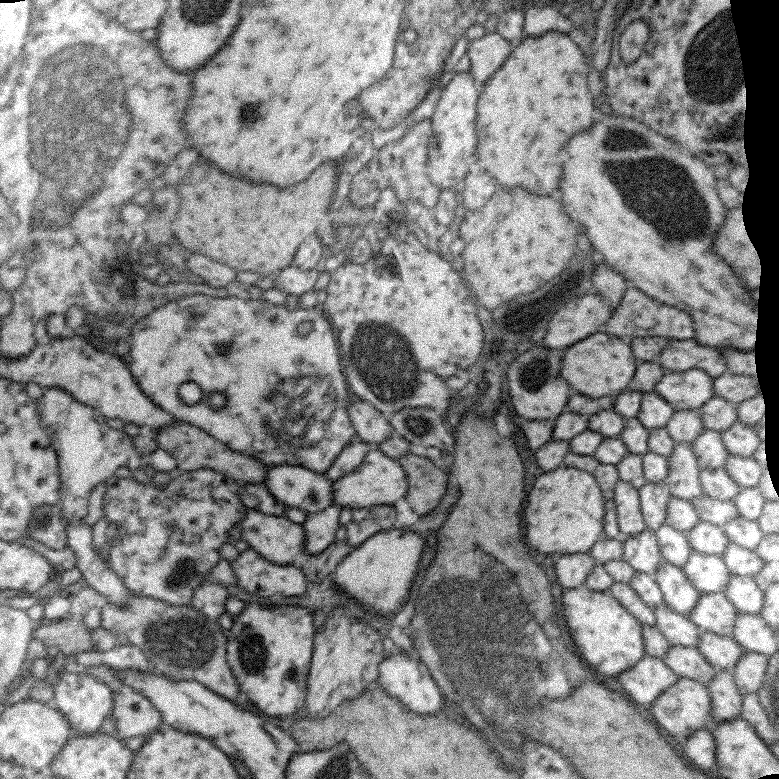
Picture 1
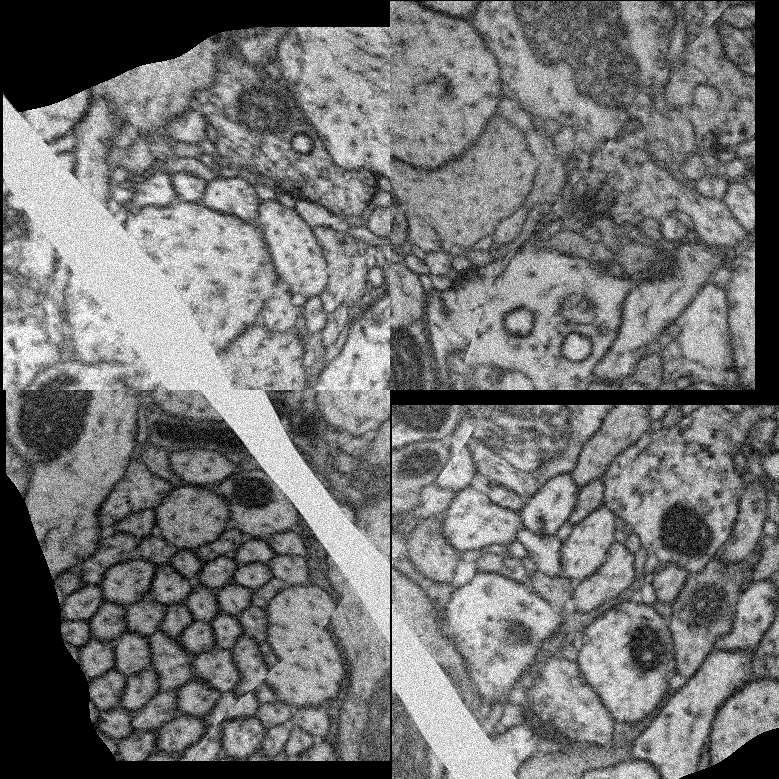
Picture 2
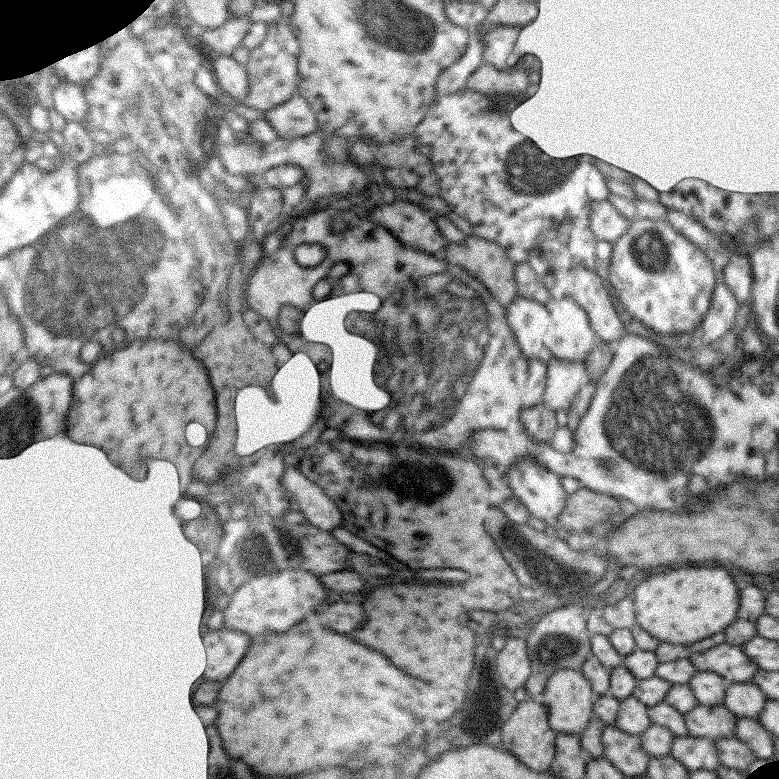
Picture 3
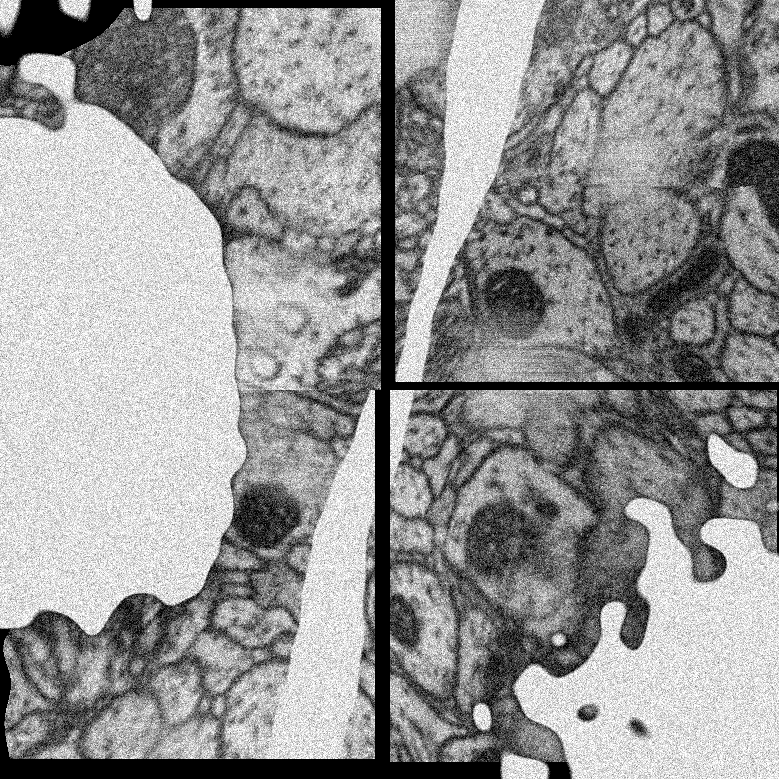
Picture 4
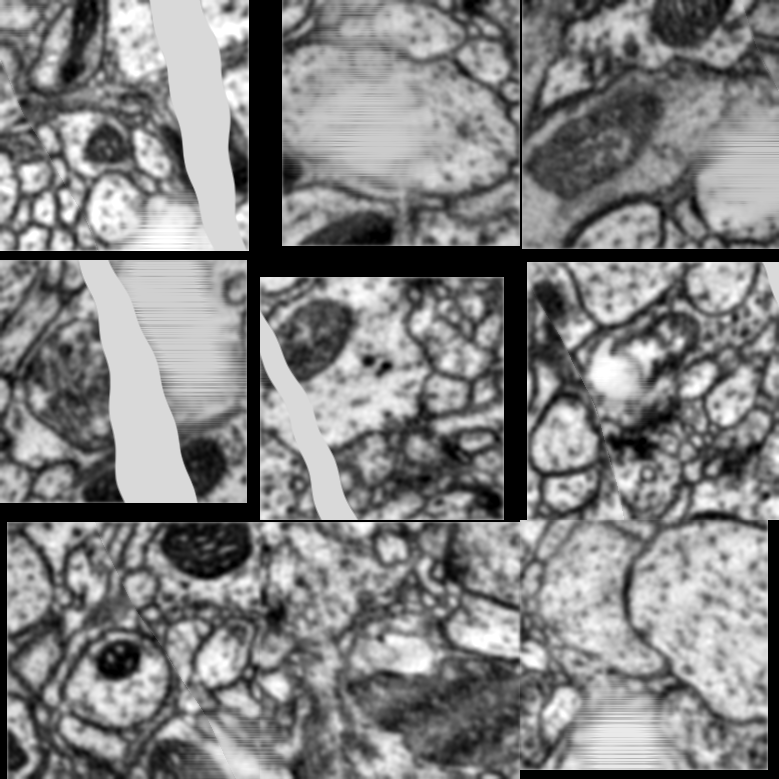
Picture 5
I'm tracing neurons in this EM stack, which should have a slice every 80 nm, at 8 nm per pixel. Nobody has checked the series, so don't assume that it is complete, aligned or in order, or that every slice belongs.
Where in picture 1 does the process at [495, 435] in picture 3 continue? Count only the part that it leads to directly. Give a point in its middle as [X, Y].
[372, 427]

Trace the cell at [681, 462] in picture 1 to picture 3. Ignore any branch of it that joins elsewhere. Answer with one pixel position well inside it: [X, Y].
[715, 722]

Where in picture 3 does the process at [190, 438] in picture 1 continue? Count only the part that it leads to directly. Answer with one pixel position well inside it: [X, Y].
[487, 261]

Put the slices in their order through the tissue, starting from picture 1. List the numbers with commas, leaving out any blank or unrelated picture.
1, 2, 4, 5, 3

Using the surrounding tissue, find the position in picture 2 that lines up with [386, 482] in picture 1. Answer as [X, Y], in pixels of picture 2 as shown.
[475, 527]

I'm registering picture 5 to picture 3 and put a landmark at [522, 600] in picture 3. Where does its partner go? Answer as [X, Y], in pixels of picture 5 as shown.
[108, 87]

